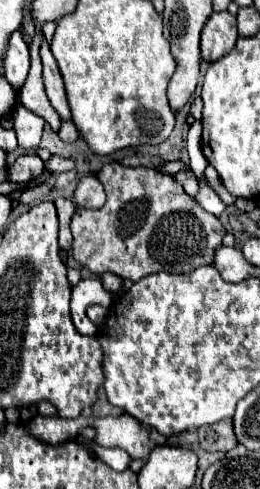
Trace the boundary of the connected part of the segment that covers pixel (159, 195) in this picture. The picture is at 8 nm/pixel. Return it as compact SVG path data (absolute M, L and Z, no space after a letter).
M121 162L105 164L99 174L103 174L103 188L107 192L107 202L99 210L79 210L73 216L73 258L89 268L95 276L103 276L107 270L117 274L123 280L139 282L147 274L167 270L171 274L187 274L199 266L215 264L215 250L221 246L223 236L227 234L223 222L207 214L199 202L195 202L171 174L151 170L145 166L123 166Z

